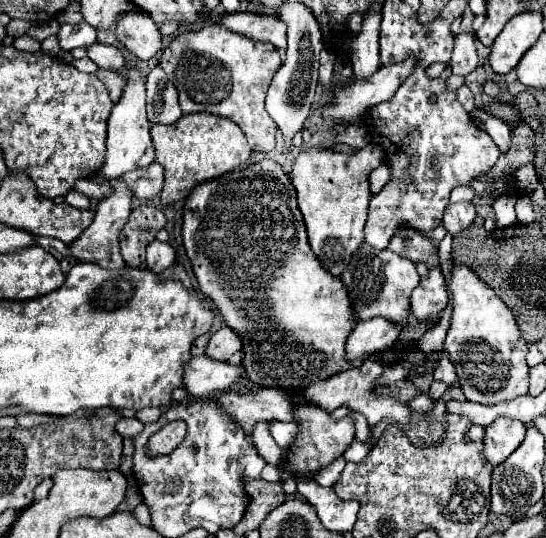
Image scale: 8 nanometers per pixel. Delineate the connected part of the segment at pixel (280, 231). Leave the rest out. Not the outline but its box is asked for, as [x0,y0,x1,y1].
[183,160,363,388]

